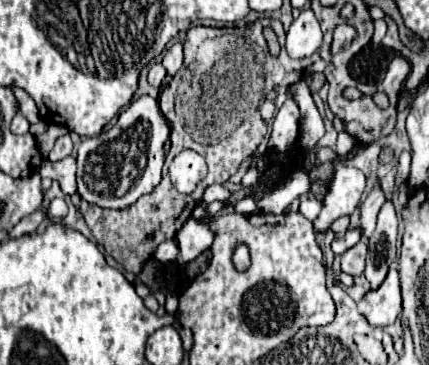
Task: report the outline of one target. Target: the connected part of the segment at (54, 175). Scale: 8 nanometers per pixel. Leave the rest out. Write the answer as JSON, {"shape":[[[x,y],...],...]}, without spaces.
{"shape":[[[67,156],[67,158],[63,158],[61,162],[55,162],[55,164],[45,160],[43,168],[39,172],[41,172],[43,178],[57,180],[65,194],[75,194],[75,190],[77,190],[77,186],[75,186],[75,170],[77,170],[75,158]]]}

